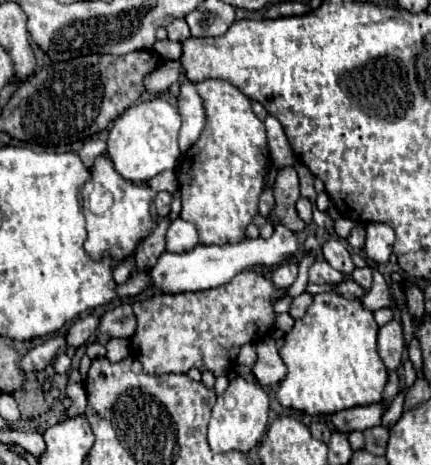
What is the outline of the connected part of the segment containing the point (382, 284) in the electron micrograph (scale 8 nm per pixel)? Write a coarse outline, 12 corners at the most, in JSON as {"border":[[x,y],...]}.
{"border":[[374,266],[372,290],[362,302],[372,312],[396,308],[392,290]]}

